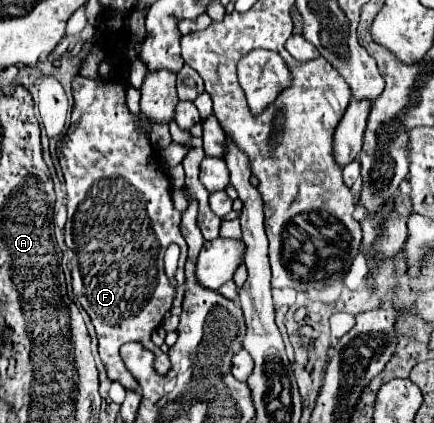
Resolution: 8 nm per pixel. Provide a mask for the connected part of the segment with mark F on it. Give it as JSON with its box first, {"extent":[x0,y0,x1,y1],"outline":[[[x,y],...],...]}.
{"extent":[57,76,187,390],"outline":[[[77,76],[73,80],[73,98],[75,108],[71,112],[71,124],[63,134],[61,142],[57,144],[57,156],[65,176],[67,188],[67,212],[69,220],[65,226],[65,244],[75,250],[71,260],[73,270],[73,294],[91,316],[91,322],[97,332],[99,340],[99,356],[107,368],[107,376],[127,390],[139,390],[137,380],[125,368],[119,348],[125,342],[141,342],[147,350],[155,352],[154,368],[159,374],[166,374],[171,368],[171,362],[159,346],[151,342],[151,332],[161,324],[165,312],[171,308],[175,298],[175,286],[167,282],[163,272],[163,256],[169,244],[177,244],[181,248],[177,282],[183,284],[183,264],[187,260],[187,244],[179,232],[181,212],[173,208],[171,192],[169,192],[169,174],[163,162],[155,156],[155,150],[145,134],[137,134],[137,124],[141,124],[147,132],[151,130],[149,122],[143,118],[133,116],[125,106],[125,88],[123,82],[97,82],[91,78]]]}

